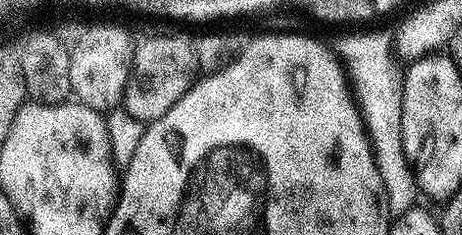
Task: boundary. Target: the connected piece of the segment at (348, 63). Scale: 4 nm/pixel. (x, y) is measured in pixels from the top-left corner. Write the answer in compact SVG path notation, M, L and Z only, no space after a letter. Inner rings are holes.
M360 29L357 35L344 35L340 40L337 41L336 47L334 46L334 55L335 58L339 59L345 72L347 78L350 80L351 86L354 88L354 99L358 104L360 109L360 118L364 124L364 129L368 133L368 138L372 144L372 152L376 158L376 164L378 165L378 177L382 181L382 202L386 208L387 214L389 216L395 217L406 213L407 211L413 210L417 206L416 199L418 200L418 192L416 189L416 178L412 172L412 167L408 164L408 158L406 157L406 149L402 145L402 93L404 92L401 78L398 75L395 75L394 72L388 68L388 51L390 55L390 39L383 35L380 31L364 31L368 29Z

